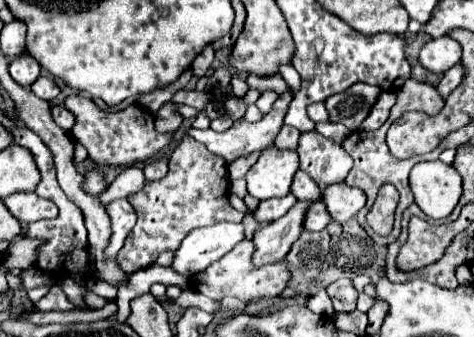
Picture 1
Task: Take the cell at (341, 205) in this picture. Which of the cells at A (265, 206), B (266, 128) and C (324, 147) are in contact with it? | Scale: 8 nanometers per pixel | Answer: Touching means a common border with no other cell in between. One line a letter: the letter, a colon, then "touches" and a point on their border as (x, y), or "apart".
A: apart
B: apart
C: touches (333, 183)

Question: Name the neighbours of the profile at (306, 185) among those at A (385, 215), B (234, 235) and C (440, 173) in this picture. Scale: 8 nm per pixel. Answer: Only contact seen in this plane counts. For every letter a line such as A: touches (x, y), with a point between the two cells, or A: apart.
A: apart
B: apart
C: apart

